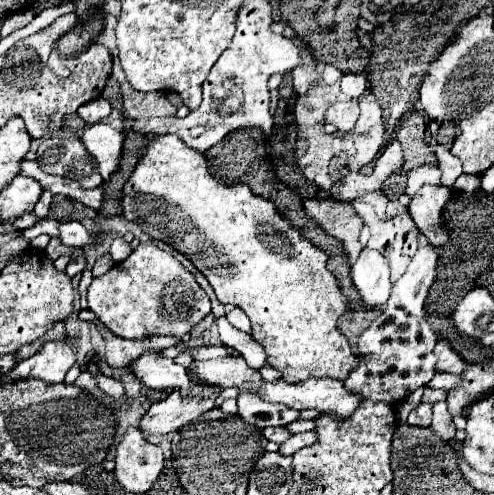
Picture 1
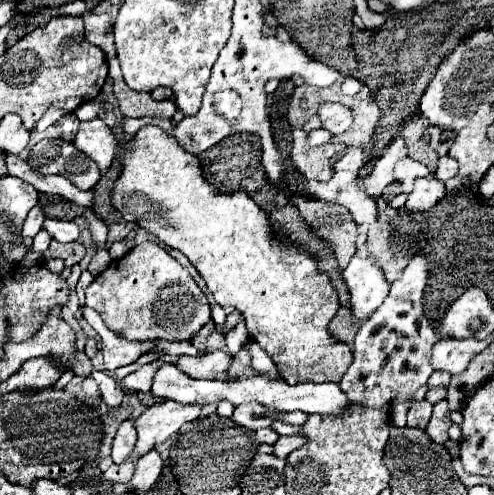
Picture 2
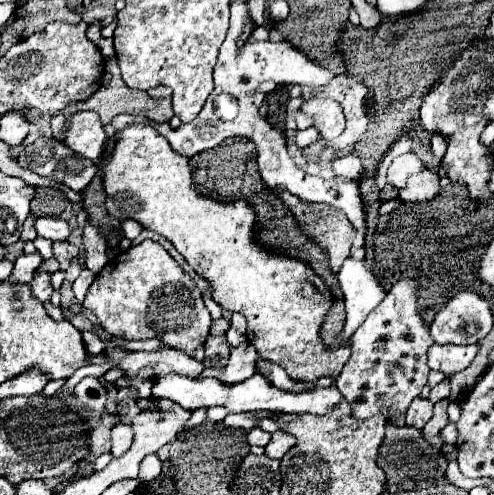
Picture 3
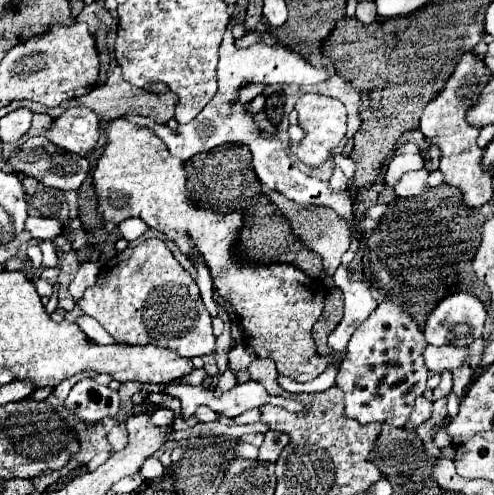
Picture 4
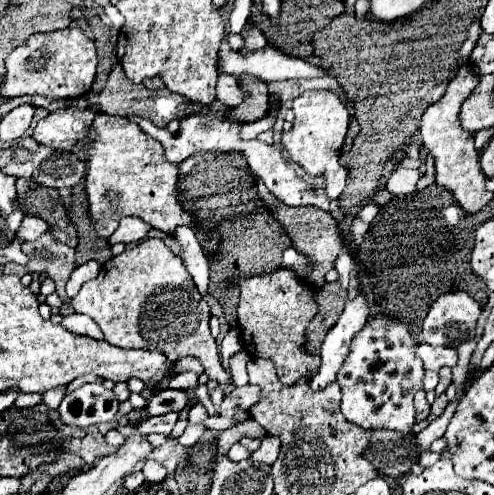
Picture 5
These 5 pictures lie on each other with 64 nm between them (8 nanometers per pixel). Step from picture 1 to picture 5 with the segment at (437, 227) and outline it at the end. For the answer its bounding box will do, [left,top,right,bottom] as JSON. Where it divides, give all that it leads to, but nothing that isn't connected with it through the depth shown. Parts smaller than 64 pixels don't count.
[386,162,420,196]

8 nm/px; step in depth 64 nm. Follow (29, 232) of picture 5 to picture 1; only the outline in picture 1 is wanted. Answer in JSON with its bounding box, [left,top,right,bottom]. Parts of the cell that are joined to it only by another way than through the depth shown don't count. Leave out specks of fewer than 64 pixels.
[58,220,94,248]

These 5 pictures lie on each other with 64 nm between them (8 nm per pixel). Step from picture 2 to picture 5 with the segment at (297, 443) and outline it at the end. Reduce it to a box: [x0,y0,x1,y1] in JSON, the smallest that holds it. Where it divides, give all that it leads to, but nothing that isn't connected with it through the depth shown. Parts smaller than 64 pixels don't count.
[250,436,280,466]

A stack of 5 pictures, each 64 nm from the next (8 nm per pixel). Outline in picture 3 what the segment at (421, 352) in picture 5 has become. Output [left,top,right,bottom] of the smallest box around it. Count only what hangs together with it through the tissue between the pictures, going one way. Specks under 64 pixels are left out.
[428,344,478,376]

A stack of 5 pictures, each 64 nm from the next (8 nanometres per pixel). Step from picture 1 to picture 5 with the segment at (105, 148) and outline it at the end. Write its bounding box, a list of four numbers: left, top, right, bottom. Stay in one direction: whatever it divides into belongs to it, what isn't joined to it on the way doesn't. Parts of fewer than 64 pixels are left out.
[32,108,96,150]

